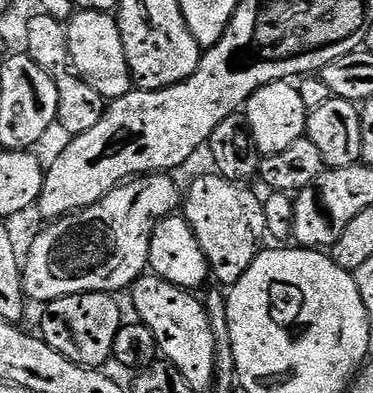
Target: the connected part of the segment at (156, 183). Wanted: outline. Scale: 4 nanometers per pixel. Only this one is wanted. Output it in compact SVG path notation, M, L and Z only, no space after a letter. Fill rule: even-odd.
M166 173L144 174L132 177L126 182L121 182L110 190L97 204L86 206L64 218L48 221L47 226L31 242L27 250L27 258L22 259L23 292L28 299L31 298L40 304L46 304L71 296L73 294L105 294L116 292L124 286L130 287L138 278L142 278L148 269L149 244L151 233L155 230L162 218L168 217L171 210L180 205L181 190L175 187L174 177Z

